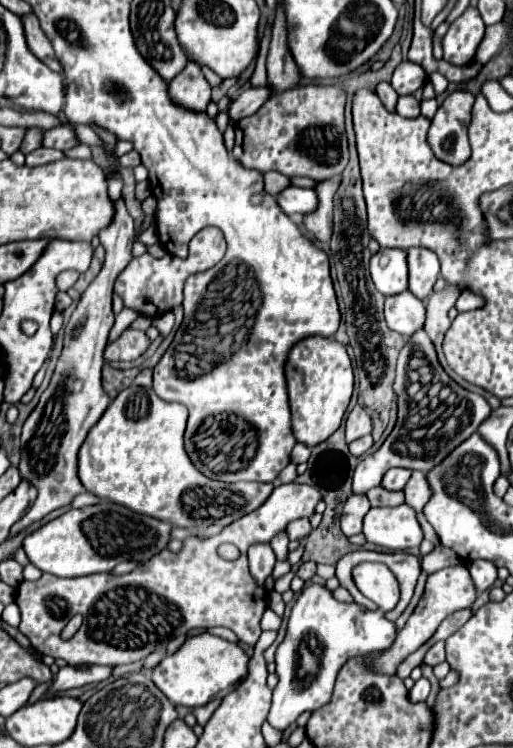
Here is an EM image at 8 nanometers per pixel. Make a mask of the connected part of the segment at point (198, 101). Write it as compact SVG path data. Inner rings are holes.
M188 61L186 69L182 69L174 81L170 81L170 97L182 107L194 111L206 109L210 103L210 85L194 61Z

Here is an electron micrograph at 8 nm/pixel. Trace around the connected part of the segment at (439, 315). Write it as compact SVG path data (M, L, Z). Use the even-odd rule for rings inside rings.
M446 285L444 291L440 293L432 293L430 299L428 299L428 313L426 313L426 333L428 337L432 339L434 347L436 347L436 355L438 355L438 361L442 365L442 369L446 373L450 373L450 369L446 369L446 361L442 357L442 339L446 335L446 331L450 329L450 319L448 319L448 309L454 307L456 299L458 299L458 289L452 287L452 285Z

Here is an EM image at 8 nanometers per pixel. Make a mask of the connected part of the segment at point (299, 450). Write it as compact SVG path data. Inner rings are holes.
M296 443L296 447L292 449L292 463L304 463L308 461L310 457L310 447L308 445L302 445L302 443Z

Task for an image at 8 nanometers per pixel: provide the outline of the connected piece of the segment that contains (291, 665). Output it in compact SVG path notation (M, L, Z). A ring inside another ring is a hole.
M308 585L292 607L286 637L276 651L276 675L280 681L274 689L266 721L276 729L286 731L300 713L316 711L318 707L328 705L340 667L348 659L388 649L394 639L396 625L388 621L382 611L368 611L356 603L338 603L326 587ZM302 659L318 659L316 673L312 677L308 673L298 673Z

